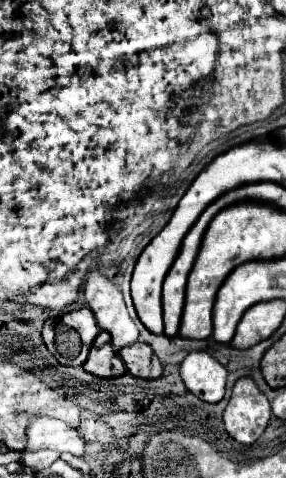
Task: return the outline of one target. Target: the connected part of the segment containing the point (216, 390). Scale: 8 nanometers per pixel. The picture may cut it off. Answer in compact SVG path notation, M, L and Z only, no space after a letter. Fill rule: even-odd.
M191 351L181 363L185 387L207 403L217 403L225 395L227 369L205 351Z

